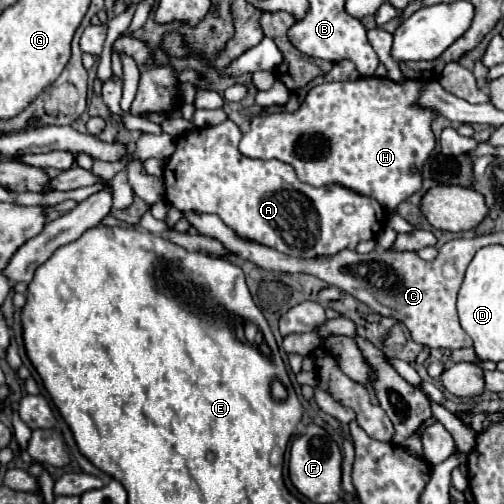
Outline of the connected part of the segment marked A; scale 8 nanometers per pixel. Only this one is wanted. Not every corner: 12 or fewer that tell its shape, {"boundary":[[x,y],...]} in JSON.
{"boundary":[[232,121],[164,163],[164,201],[312,259],[376,239],[386,211],[240,155]]}

